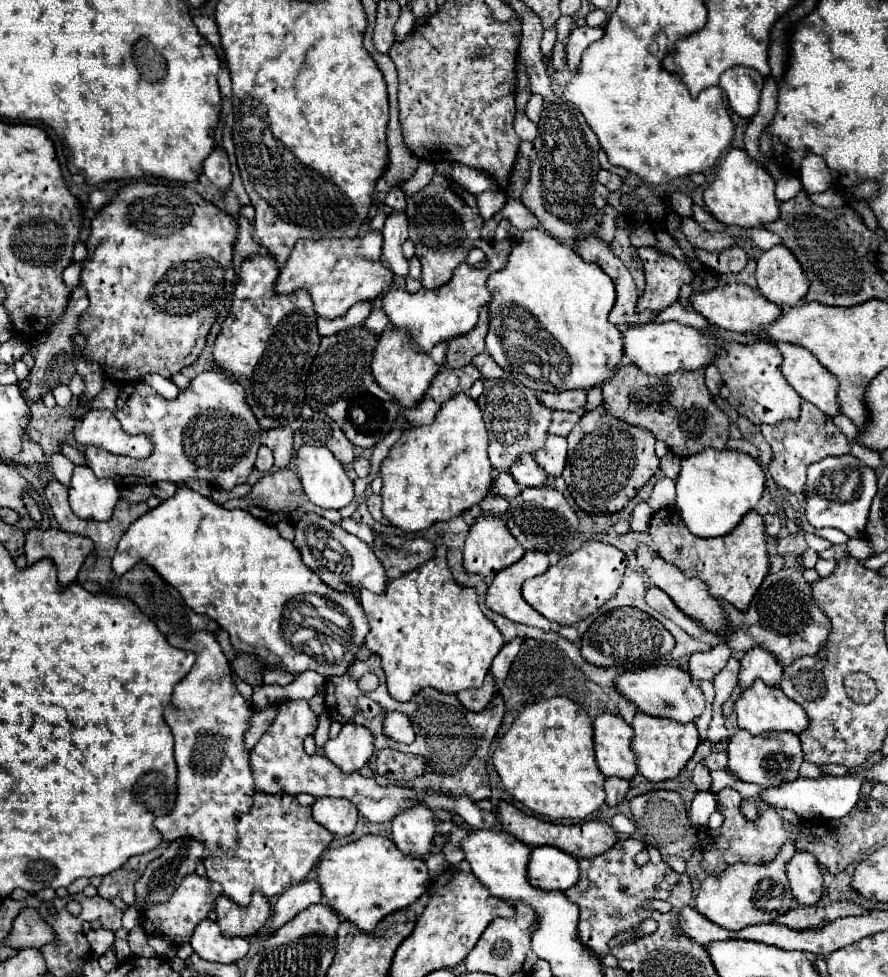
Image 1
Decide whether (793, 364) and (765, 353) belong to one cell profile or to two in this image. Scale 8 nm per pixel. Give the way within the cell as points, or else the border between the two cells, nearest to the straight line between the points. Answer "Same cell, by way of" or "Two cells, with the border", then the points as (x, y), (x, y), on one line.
Two cells, with the border (776, 344), (783, 357), (782, 375), (796, 390), (796, 393), (803, 399), (803, 402)

